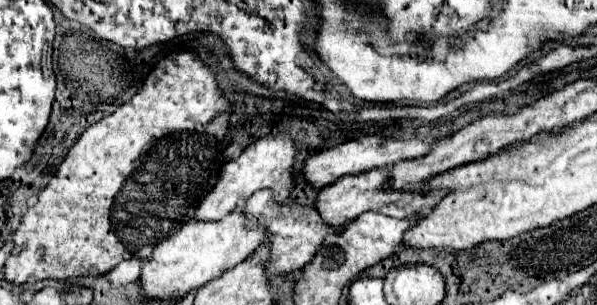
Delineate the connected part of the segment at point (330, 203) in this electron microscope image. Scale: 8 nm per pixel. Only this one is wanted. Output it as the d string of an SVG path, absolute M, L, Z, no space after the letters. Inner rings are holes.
M385 168L385 170L369 170L367 174L361 176L343 176L333 184L321 188L315 198L315 208L327 224L339 228L355 220L363 212L379 212L391 218L413 218L419 214L427 214L445 194L447 190L435 190L427 196L419 192L395 192L389 188L389 170Z

